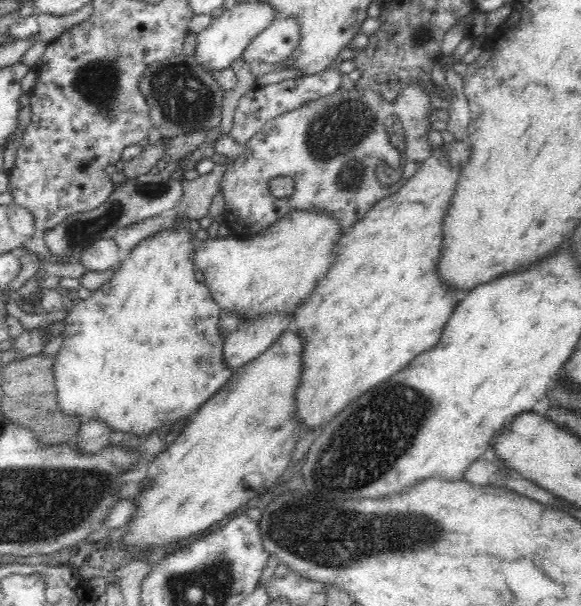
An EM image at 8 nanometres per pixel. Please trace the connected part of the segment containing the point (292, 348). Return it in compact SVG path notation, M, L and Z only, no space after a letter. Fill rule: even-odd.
M285 330L261 356L232 372L227 383L201 404L200 409L182 429L181 435L148 465L147 487L138 498L133 499L137 502L137 513L125 526L127 533L123 542L137 545L141 549L151 549L147 545L159 549L174 539L197 535L276 483L292 463L291 455L303 433L295 404L297 389L301 385L301 371L301 332Z

